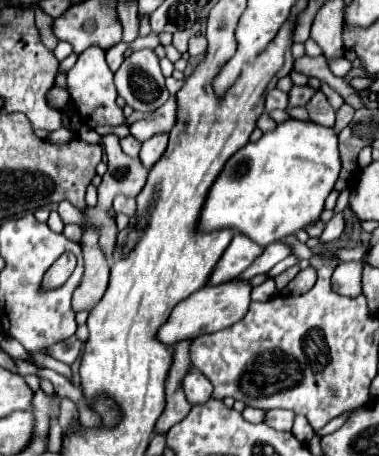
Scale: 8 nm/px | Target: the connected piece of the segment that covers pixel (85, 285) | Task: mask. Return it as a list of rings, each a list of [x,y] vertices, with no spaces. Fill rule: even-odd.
[[[86,231],[82,241],[82,255],[84,255],[84,277],[74,291],[72,307],[74,311],[90,311],[106,293],[108,277],[110,277],[110,263],[98,247],[98,235],[94,231]]]

